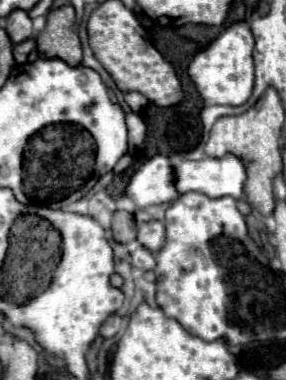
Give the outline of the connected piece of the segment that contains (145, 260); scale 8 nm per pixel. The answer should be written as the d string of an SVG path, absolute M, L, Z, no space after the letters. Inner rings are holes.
M138 245L138 247L132 251L132 265L134 265L134 267L140 267L140 269L144 269L144 271L150 271L150 269L156 267L156 259L154 259L154 255L152 255L146 247Z

